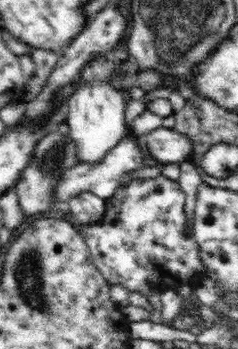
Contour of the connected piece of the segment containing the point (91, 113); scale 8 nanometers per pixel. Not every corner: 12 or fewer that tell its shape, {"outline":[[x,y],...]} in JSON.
{"outline":[[106,55],[65,101],[79,163],[95,166],[131,133]]}

